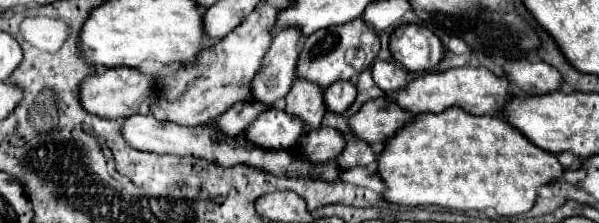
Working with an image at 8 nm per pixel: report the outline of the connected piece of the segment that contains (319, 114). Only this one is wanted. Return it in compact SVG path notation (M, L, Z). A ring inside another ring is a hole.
M295 79L285 99L287 99L285 111L289 115L299 117L307 129L317 129L321 125L325 105L323 105L323 91L319 87L303 79Z

